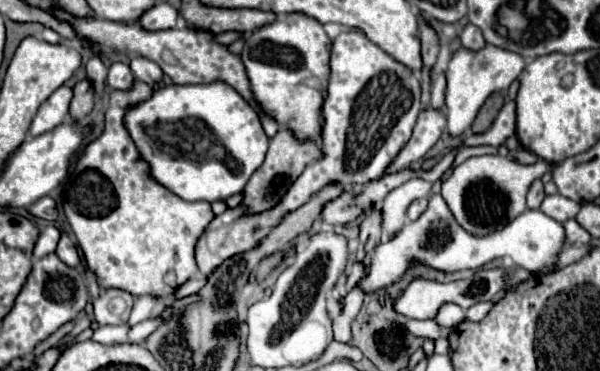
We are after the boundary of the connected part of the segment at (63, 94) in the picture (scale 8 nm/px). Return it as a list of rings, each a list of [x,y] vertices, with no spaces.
[[[62,85],[60,89],[56,89],[38,109],[32,125],[30,125],[30,135],[42,135],[46,131],[52,131],[54,127],[58,127],[66,117],[68,117],[68,107],[70,107],[70,99],[72,99],[72,89]]]

